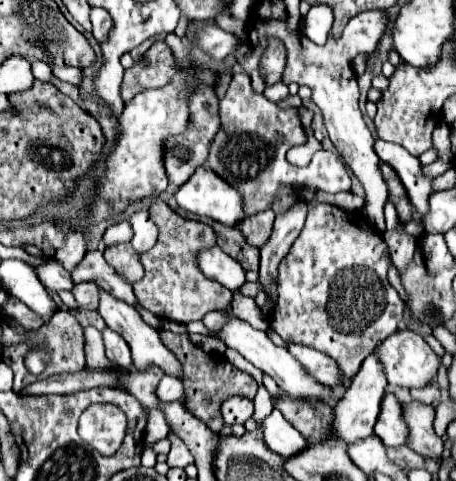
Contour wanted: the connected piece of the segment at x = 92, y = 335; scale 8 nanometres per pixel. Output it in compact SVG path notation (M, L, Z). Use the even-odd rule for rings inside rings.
M84 328L84 340L86 340L86 368L88 370L102 370L102 368L114 368L114 364L104 354L102 334L96 328Z

